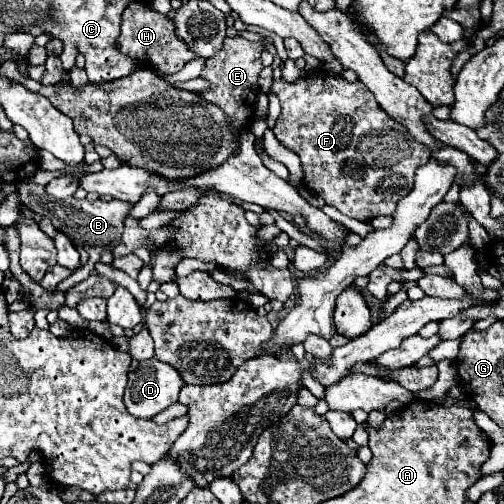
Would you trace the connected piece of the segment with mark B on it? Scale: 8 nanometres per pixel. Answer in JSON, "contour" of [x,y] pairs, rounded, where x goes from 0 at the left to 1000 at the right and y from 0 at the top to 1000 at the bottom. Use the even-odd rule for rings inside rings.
{"contour":[[[44,359],[40,363],[40,391],[44,391],[44,403],[79,423],[79,427],[95,427],[103,446],[131,462],[155,490],[171,490],[179,498],[171,498],[179,506],[179,522],[190,526],[190,518],[198,518],[202,502],[214,498],[214,494],[226,494],[238,474],[242,474],[242,458],[246,458],[246,435],[250,427],[258,423],[262,415],[262,403],[246,403],[246,399],[234,399],[234,395],[222,395],[222,399],[175,399],[175,395],[127,395],[127,399],[107,399],[99,395],[91,383],[87,383],[87,371],[83,367],[67,367],[67,363],[56,363],[56,359]]]}

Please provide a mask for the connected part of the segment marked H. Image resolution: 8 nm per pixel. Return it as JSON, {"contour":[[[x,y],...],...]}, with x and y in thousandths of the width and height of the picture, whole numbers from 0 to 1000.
{"contour":[[[262,2],[246,26],[242,26],[242,50],[238,50],[238,73],[230,85],[230,97],[266,117],[278,133],[298,133],[313,149],[345,149],[361,141],[361,133],[389,117],[389,105],[369,89],[365,77],[349,69],[349,50],[329,30],[313,26],[294,2]]]}

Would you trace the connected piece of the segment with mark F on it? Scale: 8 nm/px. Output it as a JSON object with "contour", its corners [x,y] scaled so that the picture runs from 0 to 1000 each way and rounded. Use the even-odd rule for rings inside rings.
{"contour":[[[623,145],[595,153],[583,165],[556,157],[540,169],[540,181],[552,188],[560,208],[560,224],[544,248],[544,268],[567,296],[595,312],[603,367],[635,387],[647,407],[659,407],[675,423],[710,438],[730,438],[750,427],[782,427],[790,399],[813,383],[813,371],[821,371],[821,339],[853,315],[845,292],[825,276],[813,276],[810,260],[774,236],[746,200],[738,200],[734,181],[726,181],[714,161],[694,165],[679,149]]]}

